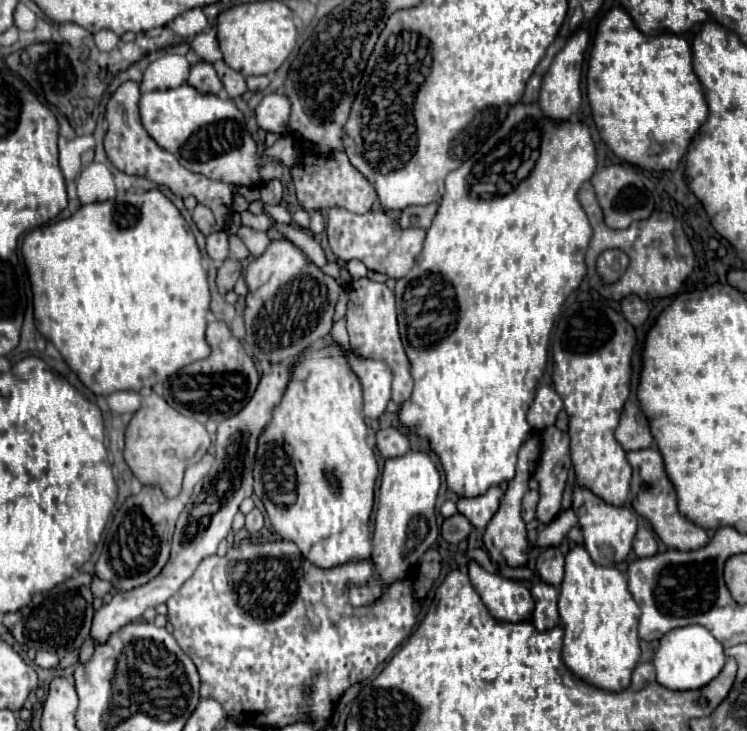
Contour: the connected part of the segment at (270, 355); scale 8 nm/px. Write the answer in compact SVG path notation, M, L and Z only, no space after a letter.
M273 240L269 248L249 262L245 270L245 282L247 282L247 296L245 296L245 308L243 308L243 320L245 320L245 348L251 352L251 356L259 362L267 360L273 364L289 362L297 354L301 354L307 346L317 346L333 326L333 312L335 304L341 292L341 286L335 278L323 274L299 248L295 248L289 240Z

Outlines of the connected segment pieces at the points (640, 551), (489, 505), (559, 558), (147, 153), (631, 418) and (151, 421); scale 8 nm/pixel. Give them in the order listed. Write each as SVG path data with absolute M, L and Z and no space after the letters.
M641 528L633 540L633 550L639 558L649 558L649 556L657 554L657 542L655 542L653 532L647 528Z
M499 486L491 488L487 494L477 496L477 498L461 498L457 502L457 510L469 518L469 522L475 528L485 528L493 514L497 512L497 506L501 504L501 494L503 490Z
M545 548L537 558L537 572L539 576L559 588L563 582L563 554L559 548Z
M125 82L121 84L109 104L107 104L107 110L105 110L105 118L107 118L107 134L105 134L105 152L109 156L109 160L113 162L113 166L125 174L135 174L135 176L147 176L149 180L157 182L157 184L163 184L167 186L175 196L181 196L181 198L187 198L187 196L195 196L199 204L203 206L209 206L215 214L215 220L217 220L217 226L221 228L229 216L231 216L231 204L233 204L233 190L229 184L225 182L215 182L215 180L209 180L205 178L203 174L193 174L191 170L183 168L177 158L173 154L169 154L167 150L159 148L155 144L155 140L145 132L143 124L141 124L141 118L139 118L139 108L137 108L137 102L139 102L139 84L137 82Z
M629 400L623 406L621 420L619 420L615 436L617 436L617 442L623 446L625 452L649 448L653 444L653 436L651 436L647 418L643 416L643 412L641 412L637 402Z
M151 392L141 398L141 408L133 414L125 430L123 454L127 466L139 478L141 484L159 486L165 496L173 498L181 492L185 468L193 464L195 458L205 454L209 442L209 434L201 422L179 414L161 396Z

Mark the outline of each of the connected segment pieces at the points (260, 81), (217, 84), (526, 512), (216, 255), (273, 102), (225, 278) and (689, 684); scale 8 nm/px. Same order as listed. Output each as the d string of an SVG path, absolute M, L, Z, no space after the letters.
M249 76L247 78L247 88L251 92L263 92L269 84L269 76Z
M197 62L187 78L189 86L197 86L197 90L205 90L205 94L221 94L223 84L209 62Z
M529 490L523 498L523 520L531 522L535 518L535 508L539 502L539 494L535 490Z
M223 230L213 232L207 236L207 246L205 246L207 254L215 260L215 262L223 262L229 256L229 242L227 242L227 234Z
M267 94L255 108L255 118L261 130L283 134L287 130L287 120L291 112L291 102L285 94Z
M227 258L221 264L221 268L217 272L217 280L215 280L219 294L225 296L229 290L233 290L233 286L235 286L239 276L241 276L241 262L235 260L235 258Z
M683 626L667 632L659 640L659 648L653 656L653 666L657 672L657 682L669 690L699 690L707 686L725 666L725 648L713 638L703 626Z

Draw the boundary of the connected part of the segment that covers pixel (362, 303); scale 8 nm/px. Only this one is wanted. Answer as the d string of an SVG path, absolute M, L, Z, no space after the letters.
M367 278L351 282L349 290L349 304L347 304L347 330L351 336L351 346L357 354L371 358L371 360L383 360L393 370L393 402L403 404L413 390L413 378L409 374L409 360L405 356L399 330L397 330L397 312L395 312L395 294L387 288L387 284L371 282Z

